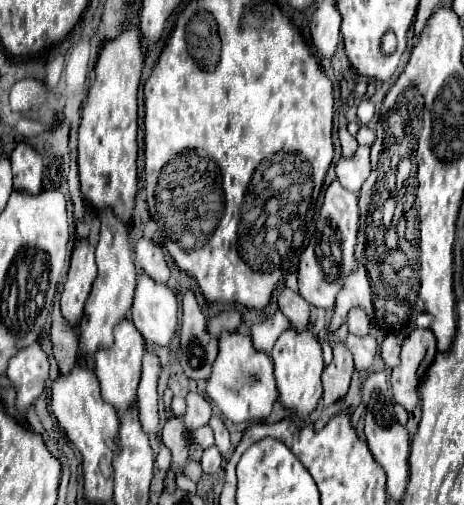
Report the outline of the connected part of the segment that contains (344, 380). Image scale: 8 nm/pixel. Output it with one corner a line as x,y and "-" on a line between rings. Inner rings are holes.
345,345
333,347
333,361
323,371
323,405
329,407
331,403
343,399
349,391
353,375
353,357

